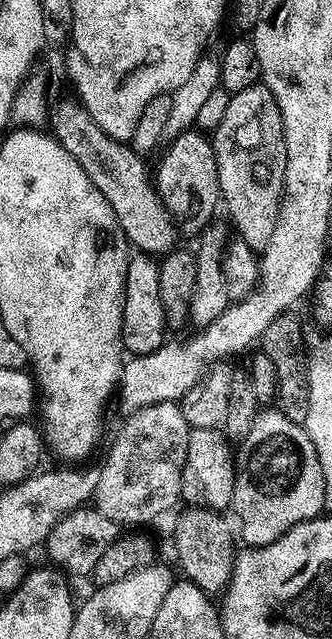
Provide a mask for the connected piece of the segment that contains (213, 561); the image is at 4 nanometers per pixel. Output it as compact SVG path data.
M190 506L184 510L178 515L173 531L175 553L183 569L182 574L210 595L218 594L228 586L233 573L235 550L231 529L220 512Z

